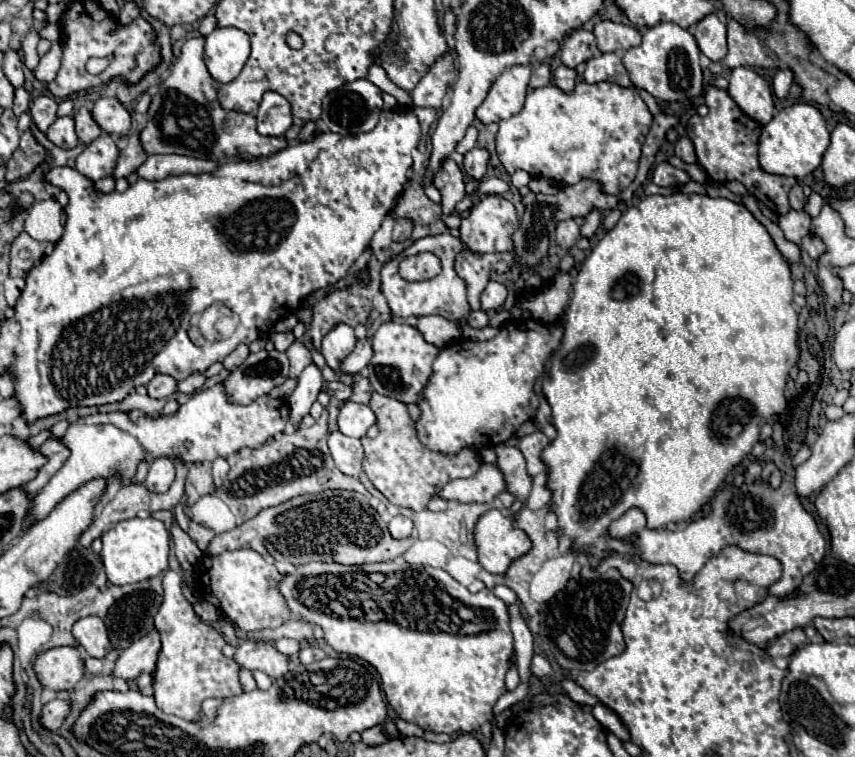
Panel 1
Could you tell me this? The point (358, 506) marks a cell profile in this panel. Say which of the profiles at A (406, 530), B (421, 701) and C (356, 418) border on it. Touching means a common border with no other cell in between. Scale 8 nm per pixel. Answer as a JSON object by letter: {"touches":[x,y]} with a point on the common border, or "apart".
{"A":{"touches":[392,535]},"B":{"touches":[316,561]},"C":"apart"}

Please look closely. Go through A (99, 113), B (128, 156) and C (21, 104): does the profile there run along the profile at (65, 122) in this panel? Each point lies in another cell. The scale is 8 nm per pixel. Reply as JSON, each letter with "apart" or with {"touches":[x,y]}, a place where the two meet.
{"A":"apart","B":"apart","C":"apart"}

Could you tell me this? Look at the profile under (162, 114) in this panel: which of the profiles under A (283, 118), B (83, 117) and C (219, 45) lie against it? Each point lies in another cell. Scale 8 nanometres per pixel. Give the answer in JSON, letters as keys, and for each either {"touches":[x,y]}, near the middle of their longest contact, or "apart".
{"A":{"touches":[261,133]},"B":"apart","C":{"touches":[205,63]}}

